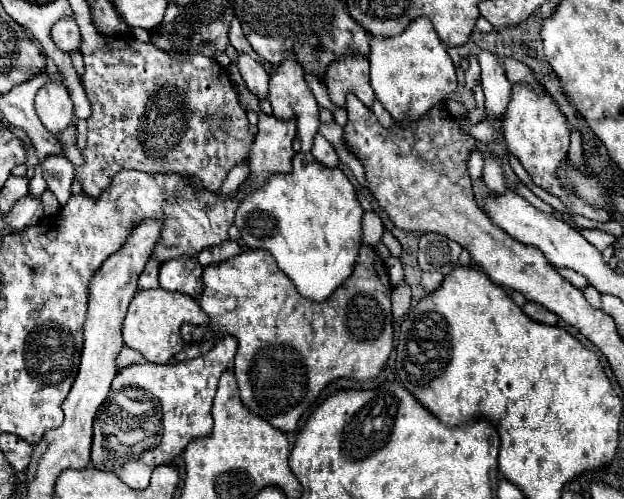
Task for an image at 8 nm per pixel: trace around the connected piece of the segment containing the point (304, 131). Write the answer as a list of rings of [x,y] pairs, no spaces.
[[[289,53],[287,61],[273,67],[273,73],[271,73],[271,79],[269,79],[269,101],[271,101],[271,107],[273,107],[273,115],[277,119],[291,119],[291,117],[297,119],[295,151],[297,153],[309,153],[313,137],[315,137],[315,133],[319,131],[319,125],[321,125],[321,121],[319,121],[319,105],[317,105],[311,89],[307,87],[305,71],[299,65],[295,53]]]

